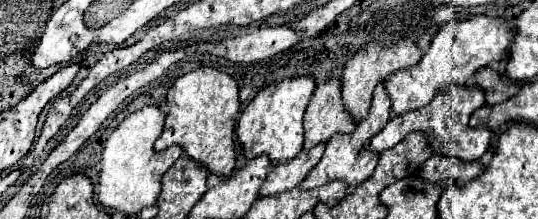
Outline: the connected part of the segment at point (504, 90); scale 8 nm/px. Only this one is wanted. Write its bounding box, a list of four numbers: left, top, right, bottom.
[473,67,519,105]

